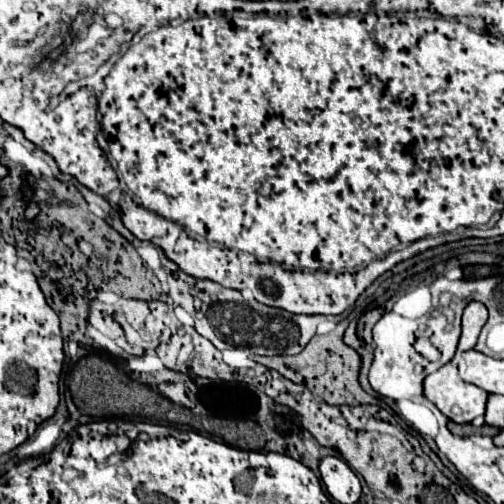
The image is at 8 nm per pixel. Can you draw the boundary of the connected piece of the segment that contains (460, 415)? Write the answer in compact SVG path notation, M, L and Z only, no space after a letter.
M449 361L423 381L423 395L451 421L471 423L485 413L487 391L467 385L457 375L457 365Z

